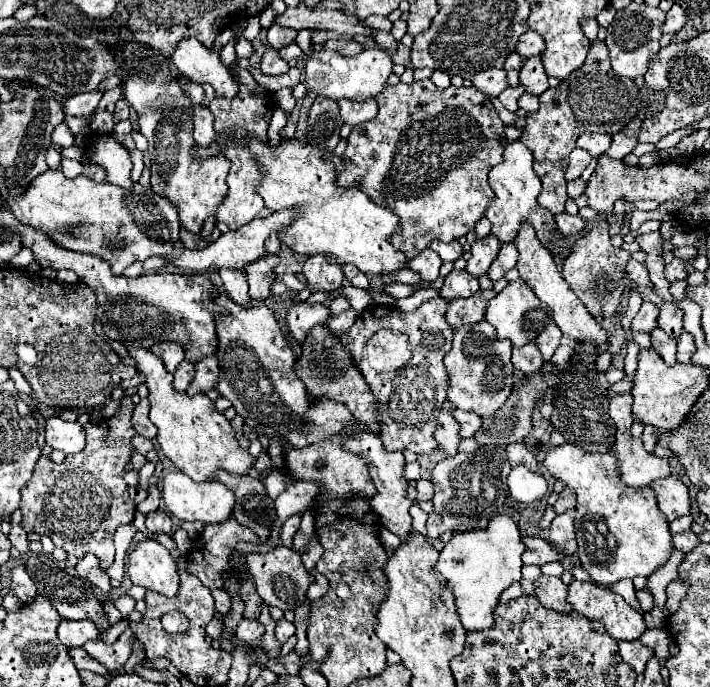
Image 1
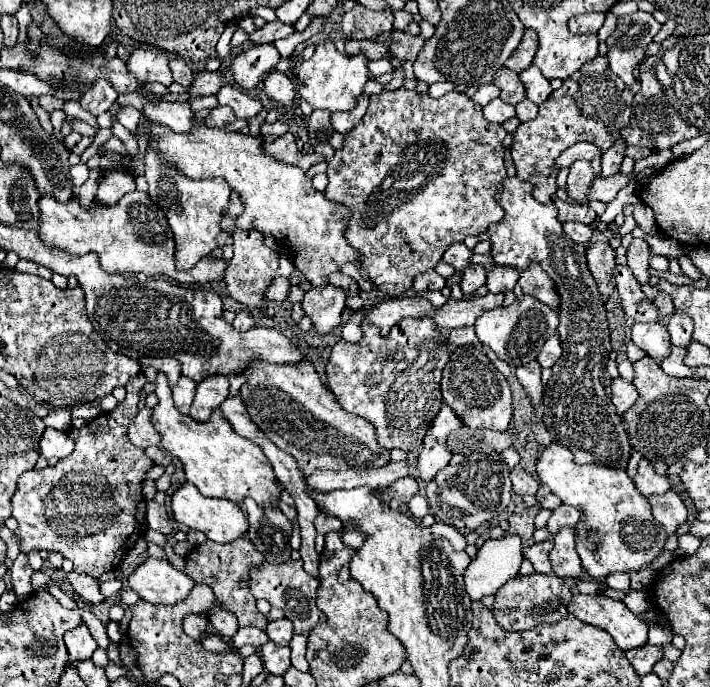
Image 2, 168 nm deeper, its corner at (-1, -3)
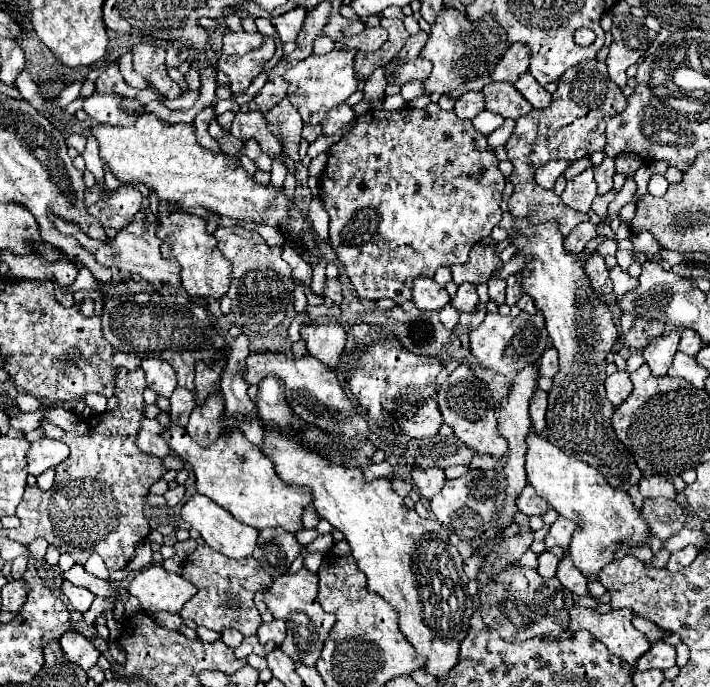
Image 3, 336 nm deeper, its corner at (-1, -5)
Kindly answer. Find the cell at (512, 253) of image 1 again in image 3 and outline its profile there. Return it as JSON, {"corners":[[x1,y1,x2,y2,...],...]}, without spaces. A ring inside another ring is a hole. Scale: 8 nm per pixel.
{"corners":[[491,278,487,284,489,284,489,298,495,300,497,304,503,304,505,302,505,280]]}

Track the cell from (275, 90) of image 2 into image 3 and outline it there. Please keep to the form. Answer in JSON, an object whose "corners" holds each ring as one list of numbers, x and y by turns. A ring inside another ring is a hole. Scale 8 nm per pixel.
{"corners":[[283,96,281,102,277,106,273,106,265,118,269,120,269,128,279,136,279,140,285,146,285,154,289,154,295,162,299,162,299,140,301,140,301,116,297,114,297,110,291,106,289,96]]}

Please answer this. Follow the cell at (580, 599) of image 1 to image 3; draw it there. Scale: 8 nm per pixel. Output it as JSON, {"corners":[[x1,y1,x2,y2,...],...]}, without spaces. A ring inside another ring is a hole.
{"corners":[[573,606,569,618,569,630,589,630,599,642,603,642,611,654,635,664,641,654,649,650,649,640,633,624,633,612,627,608,599,614,593,608]]}

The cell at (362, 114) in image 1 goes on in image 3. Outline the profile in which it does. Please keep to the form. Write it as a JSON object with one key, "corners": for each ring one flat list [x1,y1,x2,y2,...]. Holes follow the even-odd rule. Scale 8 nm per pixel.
{"corners":[[341,104,341,106,335,106,329,114,327,114,327,118,321,122,321,126,323,126,323,134,329,134,329,136,333,136,333,134,337,134,343,126,347,126,347,124,351,124,355,120,355,112,353,112,353,108,349,106,349,104]]}

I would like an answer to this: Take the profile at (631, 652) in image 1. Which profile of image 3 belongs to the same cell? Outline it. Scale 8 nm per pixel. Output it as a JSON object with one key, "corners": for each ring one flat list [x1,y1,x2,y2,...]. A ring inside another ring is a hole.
{"corners":[[661,642,651,644,651,648,637,660,637,670,651,670,651,668,659,668,659,670,667,670,675,666,675,648]]}

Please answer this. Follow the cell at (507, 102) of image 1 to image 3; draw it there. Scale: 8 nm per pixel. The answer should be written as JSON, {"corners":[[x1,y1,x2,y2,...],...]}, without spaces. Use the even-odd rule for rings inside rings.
{"corners":[[483,110,477,118,473,118,473,122,475,122,475,128,479,130,479,132,487,132,487,134,491,134,493,130,497,130,501,124,503,124,503,116,499,116,499,114,493,114,493,112,489,112,489,110]]}

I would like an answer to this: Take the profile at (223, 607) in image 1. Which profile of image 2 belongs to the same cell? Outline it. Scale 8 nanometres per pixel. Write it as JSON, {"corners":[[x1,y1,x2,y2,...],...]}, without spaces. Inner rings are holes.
{"corners":[[213,610,215,612,215,616,211,616,211,624,213,624,213,628,221,634,221,636,227,636,227,638,233,638,235,636,235,632,237,632,237,618,235,616,231,616,227,610,223,610,223,612,219,612,219,610]]}

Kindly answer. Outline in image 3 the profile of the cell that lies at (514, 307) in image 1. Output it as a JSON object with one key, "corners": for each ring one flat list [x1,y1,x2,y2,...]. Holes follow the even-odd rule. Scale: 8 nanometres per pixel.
{"corners":[[521,312,515,316,501,316,501,314,487,314,485,320,475,328,469,336,469,348,475,358,499,374,509,374,513,370,523,370,525,366,537,362,547,348,549,332,545,330,545,318,541,312,527,314]]}

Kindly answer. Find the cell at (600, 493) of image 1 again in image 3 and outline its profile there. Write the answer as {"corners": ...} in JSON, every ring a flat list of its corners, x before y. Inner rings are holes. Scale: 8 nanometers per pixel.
{"corners":[[531,432,527,436,527,482,535,492,549,502,561,516,577,522,577,532,569,544,575,566,585,576,597,576,607,564,615,560,615,552,629,548,649,548,653,534,643,518,643,512,635,508,631,496,621,488,611,488,603,474,583,462,581,458,567,456,561,448,551,444,547,438]]}

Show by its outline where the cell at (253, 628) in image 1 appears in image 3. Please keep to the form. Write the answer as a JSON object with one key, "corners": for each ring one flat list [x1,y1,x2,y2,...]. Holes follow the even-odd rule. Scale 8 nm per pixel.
{"corners":[[245,636,243,642,235,648,235,656,237,656,237,658,247,658,249,654,265,656,265,654,271,652,271,650,274,650,276,647,277,645,273,641,269,641,264,646,261,646,255,636]]}

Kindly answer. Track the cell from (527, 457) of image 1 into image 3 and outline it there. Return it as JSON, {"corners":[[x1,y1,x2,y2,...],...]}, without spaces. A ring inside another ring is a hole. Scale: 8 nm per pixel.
{"corners":[[525,486,523,492,517,498,517,508,523,514,527,514,527,516,531,516,531,514,543,516,549,510,549,504,537,496,537,492,533,490,533,486]]}

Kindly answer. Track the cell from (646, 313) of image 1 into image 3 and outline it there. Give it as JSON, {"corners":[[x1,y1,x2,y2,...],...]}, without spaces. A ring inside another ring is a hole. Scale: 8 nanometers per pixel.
{"corners":[[665,332,663,336,649,340,649,344,643,348,643,358,655,376,663,376,667,372,673,354,677,352,677,344,679,332]]}

